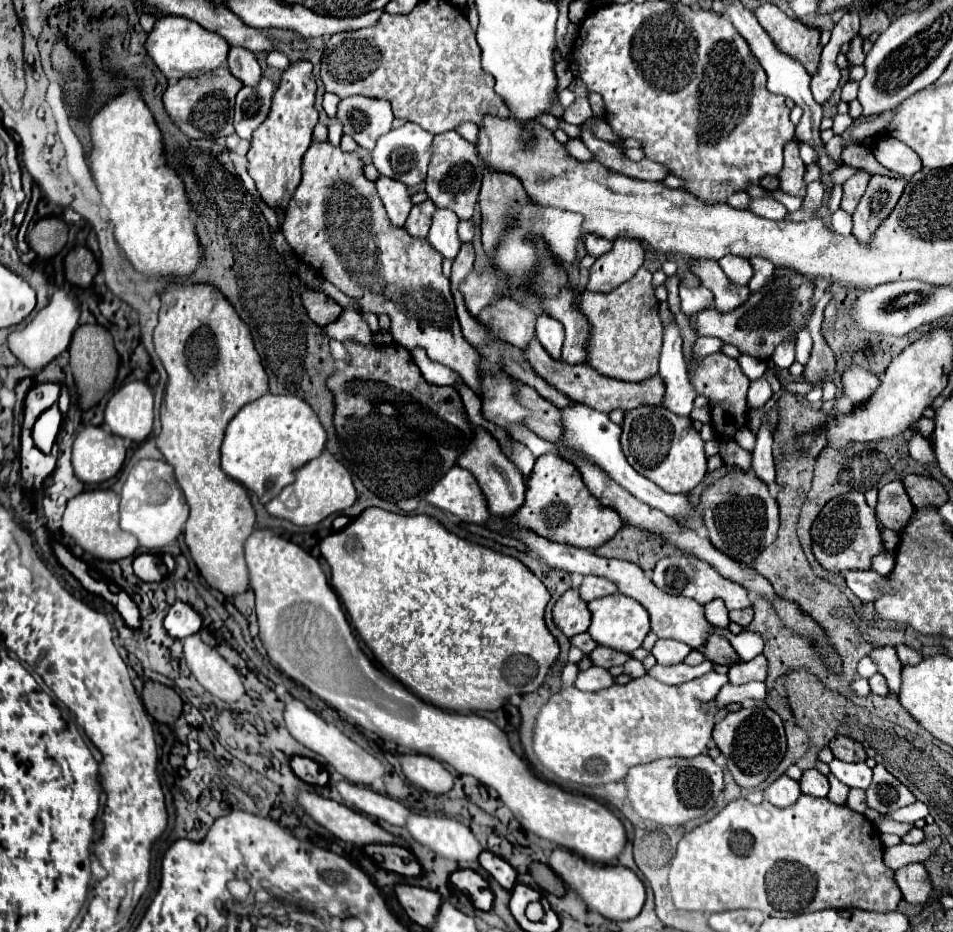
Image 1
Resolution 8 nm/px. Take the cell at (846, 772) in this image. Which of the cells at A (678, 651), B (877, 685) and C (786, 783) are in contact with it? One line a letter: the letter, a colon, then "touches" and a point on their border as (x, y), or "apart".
A: apart
B: apart
C: apart

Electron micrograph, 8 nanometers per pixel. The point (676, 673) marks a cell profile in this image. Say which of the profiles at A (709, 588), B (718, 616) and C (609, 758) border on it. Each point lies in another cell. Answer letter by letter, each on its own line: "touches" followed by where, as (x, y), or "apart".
A: apart
B: apart
C: touches (679, 683)

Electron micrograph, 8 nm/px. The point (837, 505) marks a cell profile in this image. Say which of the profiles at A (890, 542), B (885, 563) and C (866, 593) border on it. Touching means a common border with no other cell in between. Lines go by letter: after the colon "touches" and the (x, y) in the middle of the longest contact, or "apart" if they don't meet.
A: touches (881, 540)
B: touches (874, 556)
C: touches (856, 569)

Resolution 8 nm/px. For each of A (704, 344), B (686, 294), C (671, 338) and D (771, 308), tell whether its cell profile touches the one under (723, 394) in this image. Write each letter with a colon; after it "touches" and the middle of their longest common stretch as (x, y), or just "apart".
A: touches (705, 355)
B: touches (679, 304)
C: touches (684, 359)
D: touches (695, 329)

